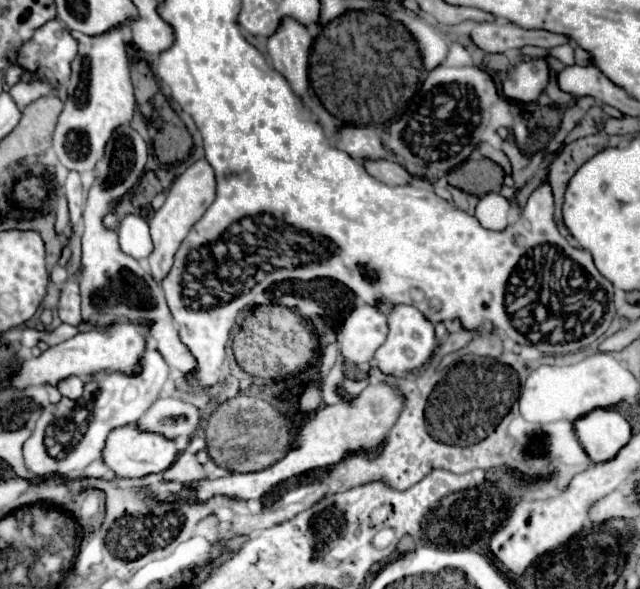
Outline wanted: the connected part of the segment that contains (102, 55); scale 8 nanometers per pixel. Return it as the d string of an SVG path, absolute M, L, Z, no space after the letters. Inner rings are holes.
M114 29L98 37L88 37L78 31L72 35L78 41L78 55L72 61L68 99L58 117L52 147L66 169L84 173L96 169L96 163L104 157L106 143L110 141L112 133L132 119L136 99L132 93L124 33Z

